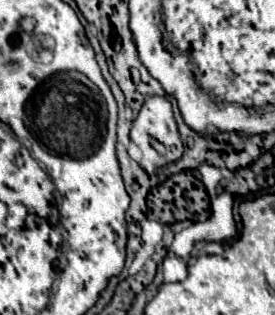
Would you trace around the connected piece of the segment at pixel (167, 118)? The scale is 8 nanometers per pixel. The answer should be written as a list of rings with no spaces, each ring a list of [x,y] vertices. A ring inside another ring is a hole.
[[[150,95],[138,117],[134,119],[134,125],[132,125],[132,131],[130,131],[130,139],[138,145],[138,149],[142,151],[142,161],[140,165],[148,171],[148,173],[156,173],[160,167],[168,165],[168,163],[174,163],[182,157],[182,139],[180,139],[180,133],[178,133],[178,127],[176,127],[176,121],[174,121],[174,113],[172,113],[172,103],[160,95]],[[152,141],[158,141],[164,151],[156,151]]]

